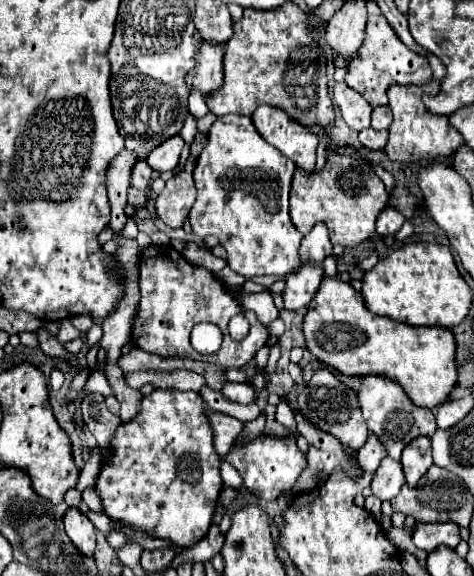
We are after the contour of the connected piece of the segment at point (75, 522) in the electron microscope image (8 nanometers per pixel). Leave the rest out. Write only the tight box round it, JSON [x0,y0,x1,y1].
[63,507,95,557]

